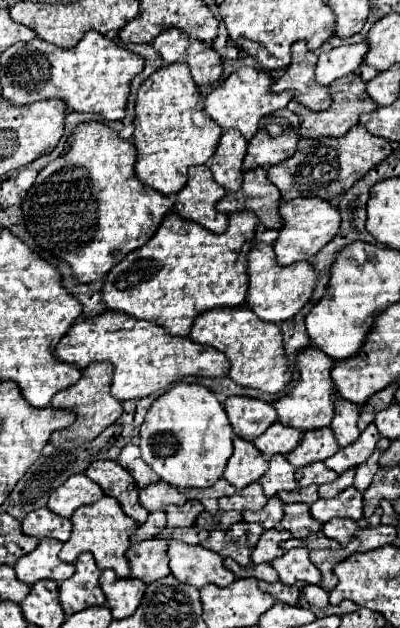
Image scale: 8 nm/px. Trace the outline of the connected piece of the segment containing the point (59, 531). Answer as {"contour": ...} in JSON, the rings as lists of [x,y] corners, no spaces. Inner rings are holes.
{"contour":[[[42,507],[32,511],[24,521],[22,521],[22,531],[30,537],[36,539],[58,539],[58,541],[68,541],[70,539],[70,531],[72,531],[72,523],[70,519],[58,517],[56,513],[50,513],[50,509]]]}

